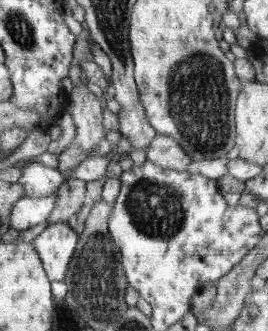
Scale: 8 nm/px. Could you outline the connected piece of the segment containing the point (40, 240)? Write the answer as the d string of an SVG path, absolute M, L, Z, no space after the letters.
M64 221L48 225L32 241L48 280L65 281L78 241L79 234Z

